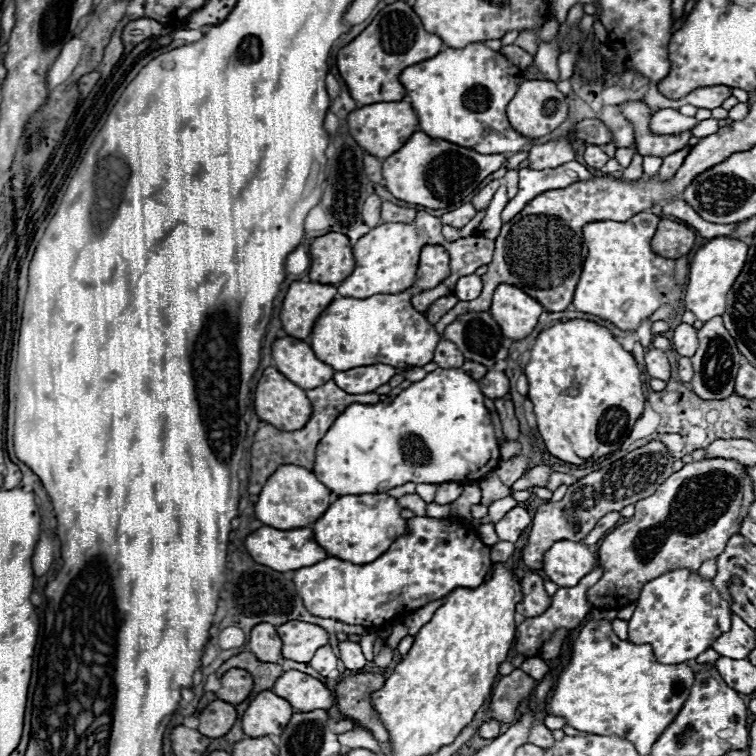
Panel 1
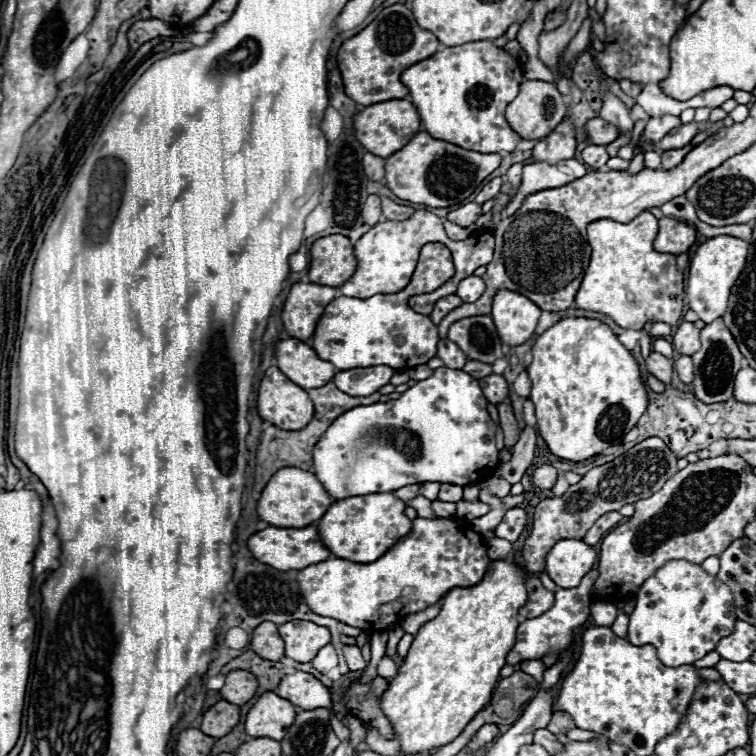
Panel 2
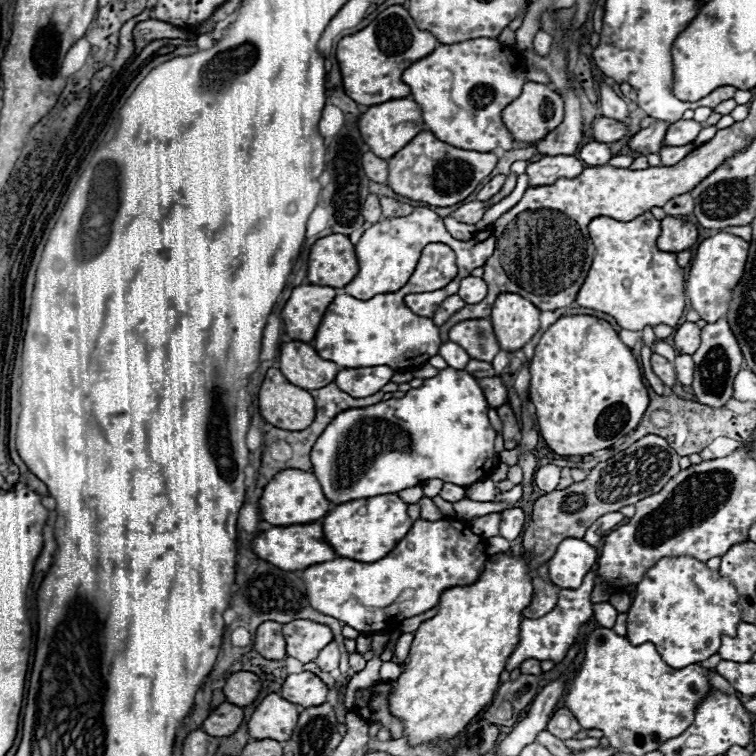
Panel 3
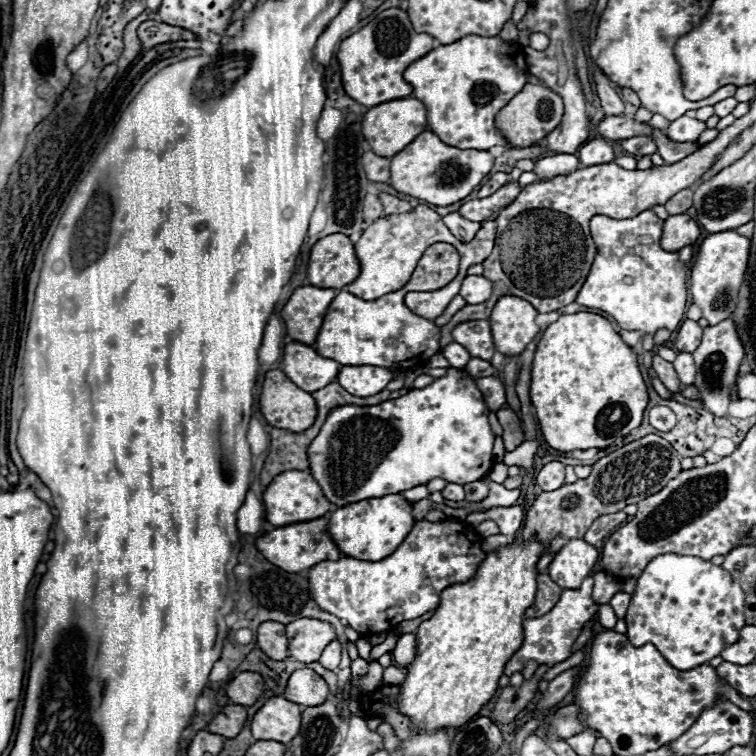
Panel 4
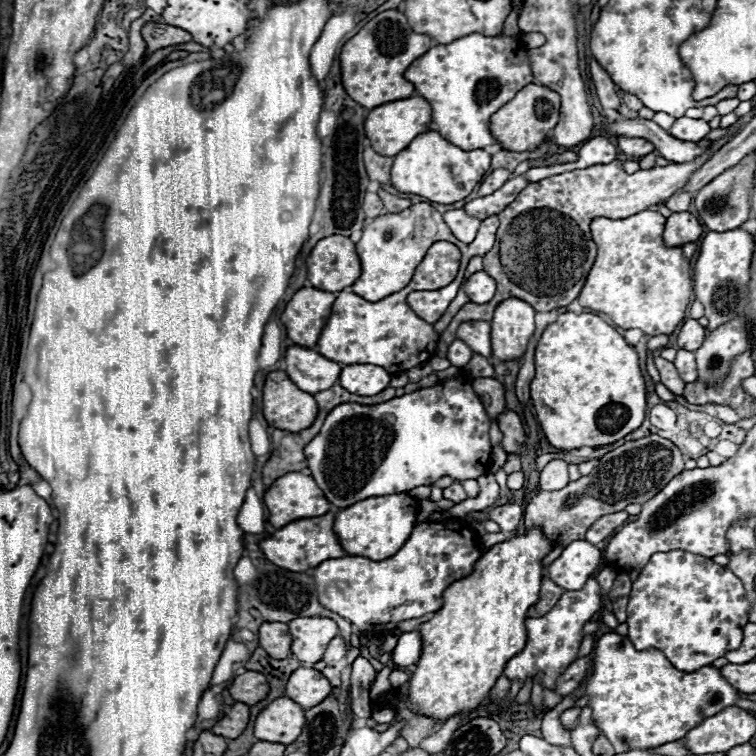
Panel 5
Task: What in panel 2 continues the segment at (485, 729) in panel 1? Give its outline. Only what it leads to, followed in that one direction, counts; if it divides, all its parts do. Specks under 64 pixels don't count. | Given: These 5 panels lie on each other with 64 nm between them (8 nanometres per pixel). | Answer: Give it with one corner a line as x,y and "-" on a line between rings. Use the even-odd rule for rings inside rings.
484,724
484,726
476,732
476,736
470,740
468,748
470,748
470,750
478,750
478,748
486,746
490,740
494,740
496,736
498,736
498,726
496,726
496,724

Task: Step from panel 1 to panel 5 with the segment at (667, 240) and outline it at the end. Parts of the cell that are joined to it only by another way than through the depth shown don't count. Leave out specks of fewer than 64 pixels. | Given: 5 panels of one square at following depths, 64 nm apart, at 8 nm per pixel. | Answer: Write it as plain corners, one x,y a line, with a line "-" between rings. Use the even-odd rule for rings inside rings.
674,212
666,222
664,244
668,248
684,246
688,242
696,242
700,234
702,234
702,226
696,216
692,216
690,212

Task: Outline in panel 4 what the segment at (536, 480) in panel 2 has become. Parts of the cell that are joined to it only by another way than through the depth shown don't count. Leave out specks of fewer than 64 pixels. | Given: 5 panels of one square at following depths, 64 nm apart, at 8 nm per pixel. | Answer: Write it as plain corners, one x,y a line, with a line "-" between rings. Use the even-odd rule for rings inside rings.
548,462
539,471
538,481
540,488
545,492
558,490
564,484
564,464

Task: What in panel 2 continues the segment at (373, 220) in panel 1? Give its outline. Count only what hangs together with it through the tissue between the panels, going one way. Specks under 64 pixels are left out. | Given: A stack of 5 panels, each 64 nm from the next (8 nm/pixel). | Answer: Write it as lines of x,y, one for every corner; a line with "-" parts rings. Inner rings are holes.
370,194
366,204
364,204
364,208
362,208
362,218
364,218
366,224
374,226
374,224
380,222
380,216
382,216
382,212
380,212
380,198
376,194

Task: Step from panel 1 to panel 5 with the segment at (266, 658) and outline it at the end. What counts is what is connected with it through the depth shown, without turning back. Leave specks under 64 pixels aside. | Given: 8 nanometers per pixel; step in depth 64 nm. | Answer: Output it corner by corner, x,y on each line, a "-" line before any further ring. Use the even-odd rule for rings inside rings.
264,622
258,632
260,646
268,652
268,656
276,660
284,660
290,656
290,634
288,626
282,622

